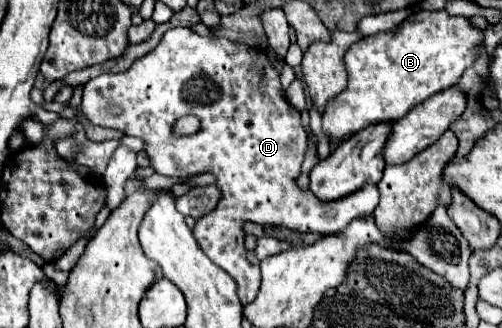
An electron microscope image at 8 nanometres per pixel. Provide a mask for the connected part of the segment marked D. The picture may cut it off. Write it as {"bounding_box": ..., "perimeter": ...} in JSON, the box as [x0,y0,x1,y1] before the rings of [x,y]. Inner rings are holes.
{"bounding_box":[83,27,379,305],"perimeter":[[[188,27],[169,29],[159,45],[137,59],[123,73],[103,73],[85,83],[83,89],[83,115],[101,127],[113,127],[125,135],[133,135],[145,141],[145,151],[151,159],[151,167],[167,177],[193,177],[199,173],[211,173],[217,179],[221,199],[213,213],[199,219],[193,227],[193,235],[203,253],[221,269],[225,269],[239,285],[239,299],[243,305],[257,297],[261,273],[245,257],[243,223],[255,221],[265,225],[285,225],[303,233],[337,233],[343,231],[351,219],[371,213],[379,203],[377,187],[363,187],[349,199],[337,199],[337,203],[317,203],[313,195],[301,191],[295,179],[301,173],[301,163],[307,153],[307,133],[301,125],[299,111],[283,97],[283,87],[277,71],[263,53],[263,49],[217,37],[202,37]],[[183,115],[197,115],[201,121],[201,133],[175,139],[171,133],[173,123]]]}

